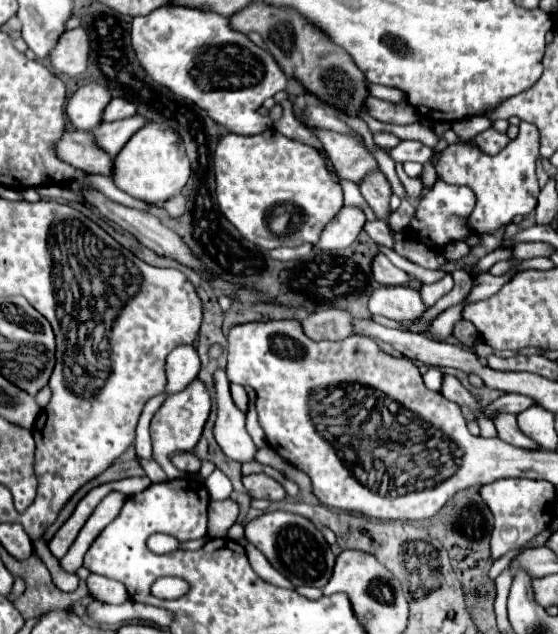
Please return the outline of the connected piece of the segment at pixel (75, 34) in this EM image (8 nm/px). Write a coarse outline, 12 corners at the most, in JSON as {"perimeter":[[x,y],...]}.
{"perimeter":[[68,30],[52,50],[58,72],[78,76],[88,68],[88,32]]}

